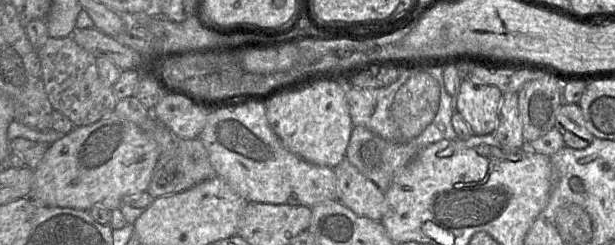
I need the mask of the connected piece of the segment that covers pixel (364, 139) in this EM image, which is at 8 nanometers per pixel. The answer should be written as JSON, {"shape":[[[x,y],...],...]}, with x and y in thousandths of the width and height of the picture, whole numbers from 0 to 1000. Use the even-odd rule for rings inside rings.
{"shape":[[[576,514],[563,649],[623,784],[644,710],[689,600],[633,580],[590,514]]]}

